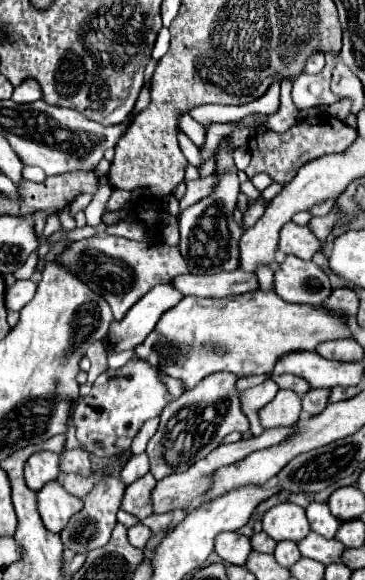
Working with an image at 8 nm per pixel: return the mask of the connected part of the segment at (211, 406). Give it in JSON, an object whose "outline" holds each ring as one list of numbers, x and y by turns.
{"outline":[[227,373,209,375,163,409,159,429,147,443,147,457,155,479,163,479,163,475,171,475,175,471,185,471,195,459,203,459,203,455,219,447,227,433,249,431,249,419,241,409,235,381,237,377]]}

